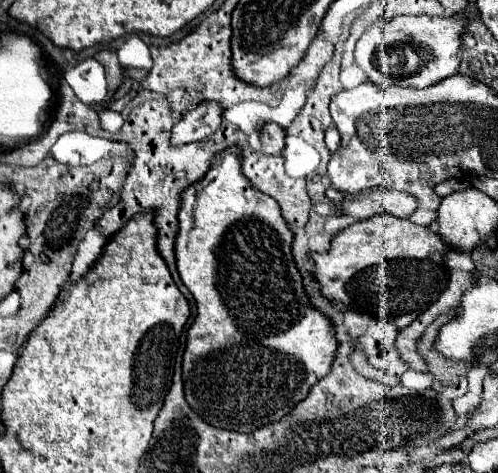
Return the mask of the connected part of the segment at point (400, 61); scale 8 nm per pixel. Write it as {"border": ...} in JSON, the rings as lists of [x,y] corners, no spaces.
{"border":[[[395,17],[391,21],[377,21],[373,23],[363,37],[357,41],[355,47],[355,63],[365,71],[367,81],[389,87],[389,85],[401,85],[401,87],[431,87],[445,77],[457,73],[459,61],[461,61],[461,33],[463,33],[463,23],[457,17]]]}

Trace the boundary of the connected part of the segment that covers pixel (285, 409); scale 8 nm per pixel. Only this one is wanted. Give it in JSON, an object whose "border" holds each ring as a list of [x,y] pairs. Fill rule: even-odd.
{"border":[[[227,147],[221,153],[215,155],[211,167],[207,169],[205,177],[185,189],[181,193],[181,207],[179,207],[179,231],[175,237],[175,259],[177,259],[177,271],[185,287],[191,291],[195,303],[197,303],[197,317],[193,325],[187,329],[187,347],[183,353],[183,385],[185,385],[185,399],[191,405],[191,409],[209,425],[227,429],[227,431],[239,431],[239,433],[253,433],[255,429],[281,421],[301,399],[307,397],[309,389],[321,381],[333,363],[335,349],[337,349],[337,339],[333,333],[333,327],[329,319],[315,311],[303,293],[301,285],[301,275],[297,273],[291,257],[291,243],[293,243],[293,233],[287,227],[287,223],[281,217],[281,209],[275,199],[263,195],[251,183],[245,179],[241,171],[241,149],[239,147]]]}

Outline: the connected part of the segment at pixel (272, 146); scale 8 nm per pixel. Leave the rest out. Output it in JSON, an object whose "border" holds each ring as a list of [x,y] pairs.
{"border":[[[267,121],[265,125],[263,125],[263,129],[261,129],[261,135],[259,135],[259,139],[261,139],[261,149],[263,149],[263,153],[265,155],[279,155],[281,151],[283,151],[283,139],[285,139],[285,131],[277,125],[277,123],[271,123],[271,121]]]}

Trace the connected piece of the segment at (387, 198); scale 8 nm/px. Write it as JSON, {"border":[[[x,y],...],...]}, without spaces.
{"border":[[[385,187],[365,189],[359,195],[345,197],[341,203],[341,213],[355,221],[363,221],[379,213],[389,213],[399,219],[409,219],[415,209],[417,201],[413,201],[411,195]]]}

